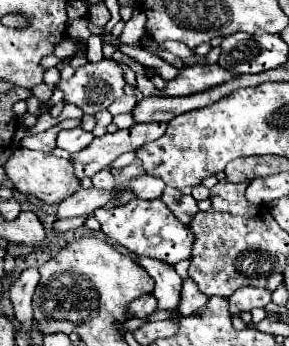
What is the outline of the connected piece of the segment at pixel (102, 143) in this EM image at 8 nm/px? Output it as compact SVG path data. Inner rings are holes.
M144 123L134 125L130 129L122 129L116 133L106 133L96 137L92 145L88 145L82 153L72 155L74 175L76 177L92 177L100 169L106 169L116 157L128 151L136 151L140 145L158 139L164 133L164 125Z

